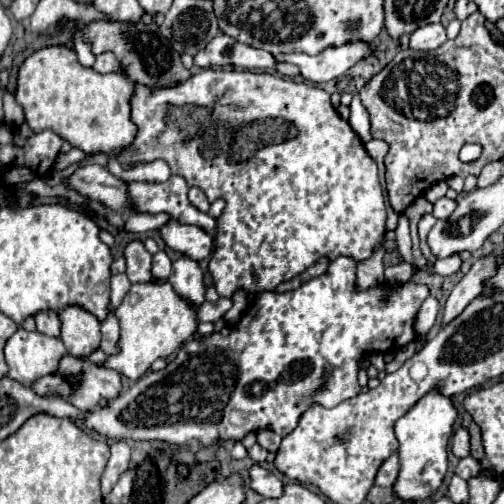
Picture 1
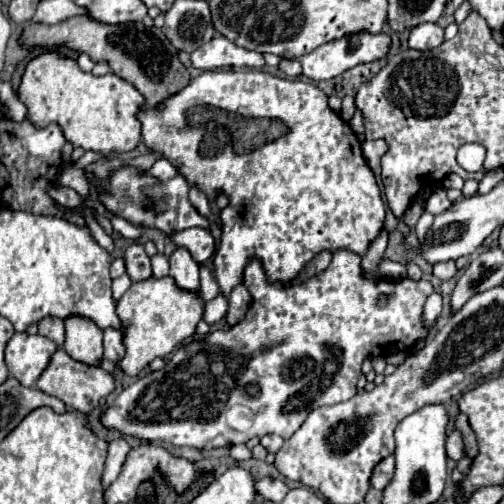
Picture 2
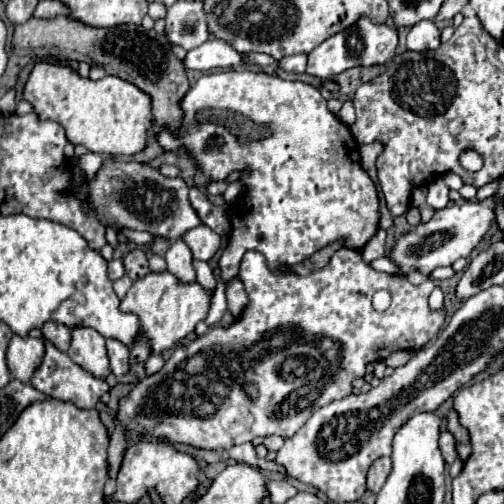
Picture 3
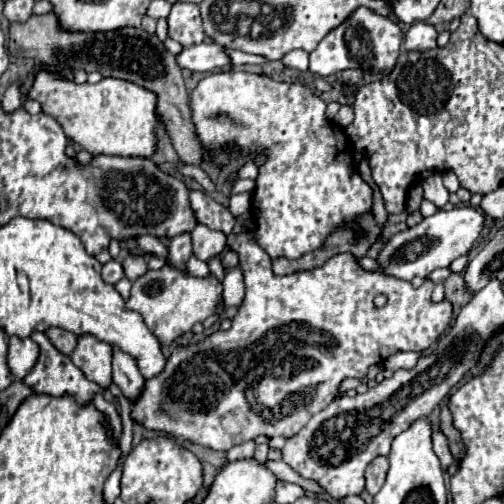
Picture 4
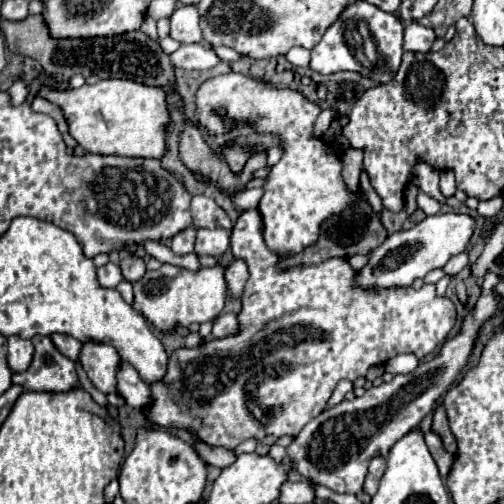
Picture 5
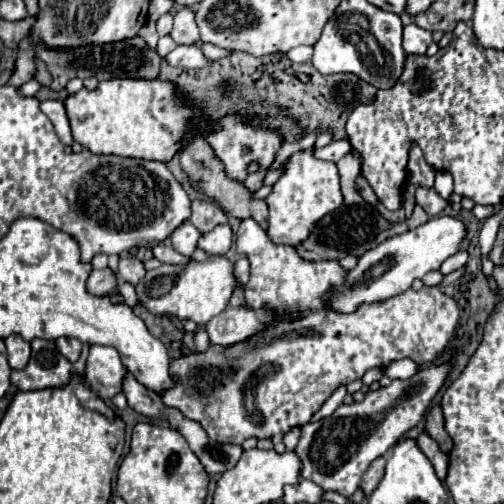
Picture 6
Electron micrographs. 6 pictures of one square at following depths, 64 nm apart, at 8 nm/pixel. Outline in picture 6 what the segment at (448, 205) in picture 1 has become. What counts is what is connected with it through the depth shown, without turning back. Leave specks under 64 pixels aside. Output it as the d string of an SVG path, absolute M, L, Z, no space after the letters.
M412 146L410 150L410 162L408 162L408 180L422 188L434 188L436 170L426 164L422 150L418 146Z

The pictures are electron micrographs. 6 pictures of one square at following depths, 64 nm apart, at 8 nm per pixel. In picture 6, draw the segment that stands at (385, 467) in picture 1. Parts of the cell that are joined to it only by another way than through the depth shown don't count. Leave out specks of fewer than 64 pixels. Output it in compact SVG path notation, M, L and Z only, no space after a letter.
M380 456L380 458L376 458L376 460L370 464L370 468L366 470L366 474L364 474L364 478L362 478L362 486L360 486L366 496L370 496L370 494L376 490L378 482L380 482L382 476L384 476L384 466L386 466L386 458Z

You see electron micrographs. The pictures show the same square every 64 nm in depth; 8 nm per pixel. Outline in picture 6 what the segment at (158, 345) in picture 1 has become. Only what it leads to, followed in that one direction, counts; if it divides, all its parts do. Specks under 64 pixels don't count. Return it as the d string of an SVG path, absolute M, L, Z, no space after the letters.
M208 256L204 262L190 262L186 266L162 264L156 270L148 270L144 280L136 284L138 304L154 316L176 316L180 320L194 320L206 324L212 316L218 316L234 292L232 262L224 256Z

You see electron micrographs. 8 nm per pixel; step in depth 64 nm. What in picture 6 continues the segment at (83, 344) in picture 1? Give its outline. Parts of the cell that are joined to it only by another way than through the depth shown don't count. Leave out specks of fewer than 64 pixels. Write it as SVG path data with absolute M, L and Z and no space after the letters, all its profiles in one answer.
M90 346L86 360L86 382L98 392L102 400L110 400L120 392L122 378L126 374L120 354L112 346Z

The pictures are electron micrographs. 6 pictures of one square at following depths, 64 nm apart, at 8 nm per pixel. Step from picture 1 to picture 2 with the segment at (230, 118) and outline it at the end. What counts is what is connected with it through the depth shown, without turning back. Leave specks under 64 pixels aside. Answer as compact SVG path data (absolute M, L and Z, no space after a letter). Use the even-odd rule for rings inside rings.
M208 70L202 72L200 76L196 76L194 80L190 80L190 84L186 88L182 88L180 92L164 98L158 108L148 108L142 106L136 114L136 118L142 124L142 144L170 160L174 164L174 168L178 170L178 174L182 174L190 186L198 186L208 198L216 198L220 194L228 196L228 206L220 212L220 228L222 228L222 236L214 254L214 274L216 274L216 282L220 286L220 294L222 296L230 296L232 288L244 282L244 268L256 258L260 260L268 282L288 282L292 280L316 254L328 250L328 252L336 252L336 250L350 250L356 252L358 256L366 256L370 244L376 240L376 236L382 232L384 228L384 202L382 202L382 194L380 188L376 184L374 172L368 166L368 162L364 160L362 154L362 144L356 138L356 134L352 132L350 124L344 122L340 118L338 112L334 112L328 106L328 96L314 84L310 82L302 82L302 80L286 80L286 78L278 78L272 76L268 72L262 70ZM186 110L196 110L196 126L188 126L186 124ZM258 118L268 118L274 124L260 124L254 122Z

